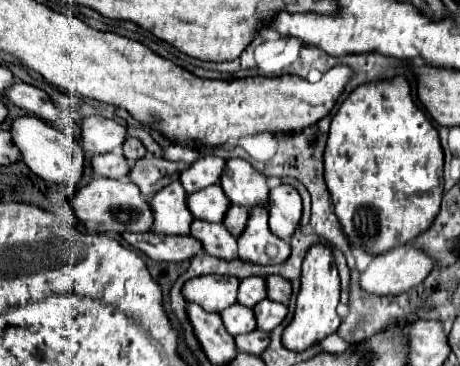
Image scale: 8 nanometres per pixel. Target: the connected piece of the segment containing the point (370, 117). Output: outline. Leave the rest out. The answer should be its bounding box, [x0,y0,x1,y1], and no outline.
[325,76,443,254]

